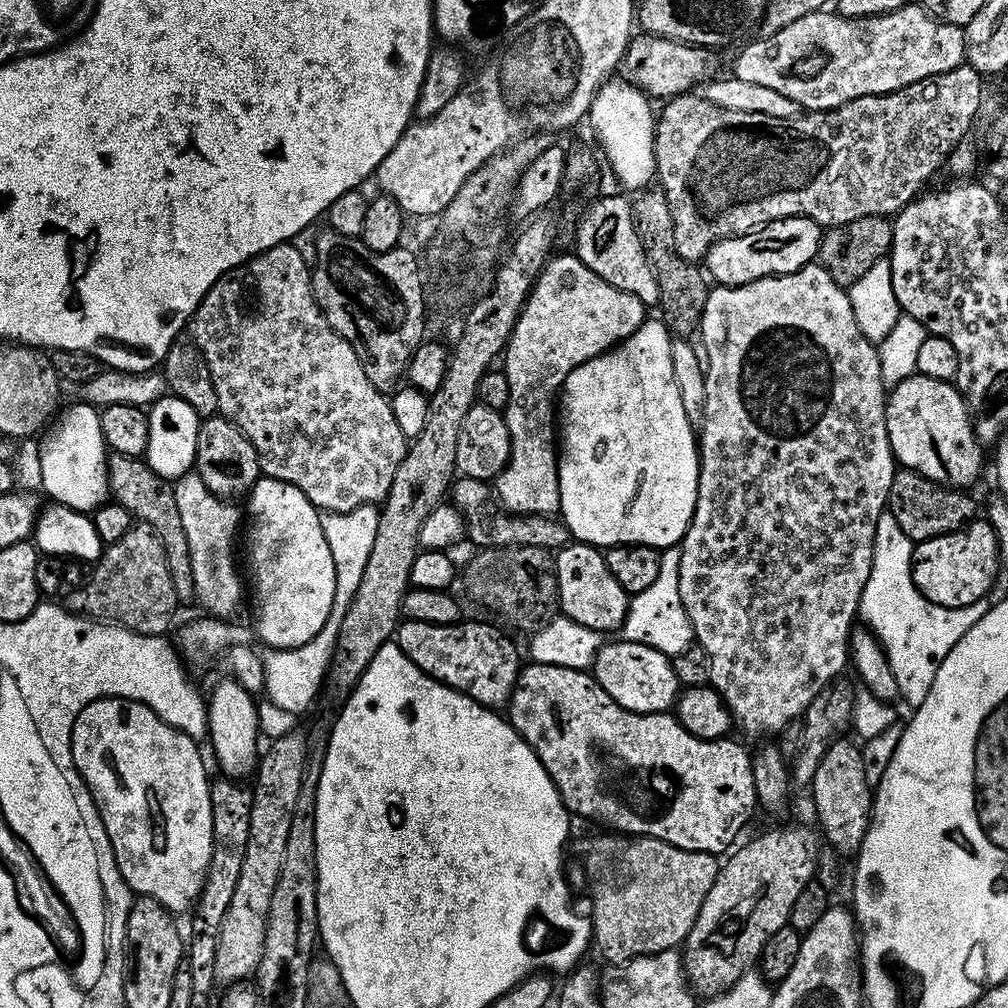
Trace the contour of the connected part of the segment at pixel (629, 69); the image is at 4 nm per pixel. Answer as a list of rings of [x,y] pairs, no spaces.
[[[636,34],[629,40],[628,48],[624,51],[622,70],[624,68],[623,75],[649,97],[671,98],[691,93],[695,84],[703,85],[709,79],[712,56],[709,49],[694,44],[683,44],[661,36]]]

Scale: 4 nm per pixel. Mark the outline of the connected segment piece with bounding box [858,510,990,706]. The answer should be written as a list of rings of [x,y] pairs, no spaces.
[[[885,510],[878,518],[874,530],[874,550],[870,578],[862,590],[860,610],[861,621],[865,620],[867,631],[871,632],[883,648],[894,670],[894,678],[900,687],[900,696],[908,699],[912,706],[926,702],[930,686],[934,686],[934,674],[938,666],[954,650],[954,642],[986,614],[990,604],[980,599],[966,606],[936,605],[928,601],[912,581],[912,552],[914,541],[902,534],[902,526],[894,522],[894,514]]]

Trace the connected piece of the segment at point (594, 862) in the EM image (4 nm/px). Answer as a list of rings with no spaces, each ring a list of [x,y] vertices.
[[[620,834],[602,836],[588,858],[592,876],[592,938],[609,965],[627,964],[634,957],[679,947],[693,928],[698,910],[717,878],[719,859],[710,852],[684,851],[653,836],[631,838]]]

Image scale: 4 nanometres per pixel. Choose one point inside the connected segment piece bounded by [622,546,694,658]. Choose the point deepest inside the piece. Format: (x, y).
(656, 617)

